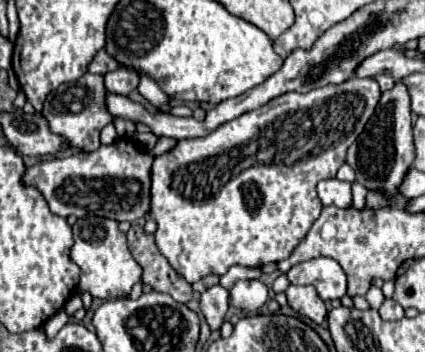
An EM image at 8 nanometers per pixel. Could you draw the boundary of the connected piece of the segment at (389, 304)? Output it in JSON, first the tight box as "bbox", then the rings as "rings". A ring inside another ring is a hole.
{"bbox":[379,299,403,319],"rings":[[[385,299],[383,305],[379,307],[379,315],[383,319],[401,319],[403,317],[403,307],[399,303],[395,303],[393,299]]]}

